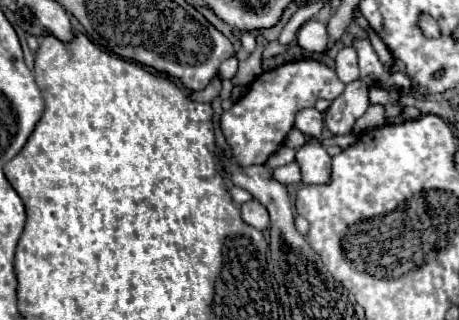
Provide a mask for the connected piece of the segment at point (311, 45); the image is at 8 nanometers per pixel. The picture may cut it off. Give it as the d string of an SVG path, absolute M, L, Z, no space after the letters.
M307 20L297 32L297 44L307 52L325 52L327 48L325 24L317 20Z

